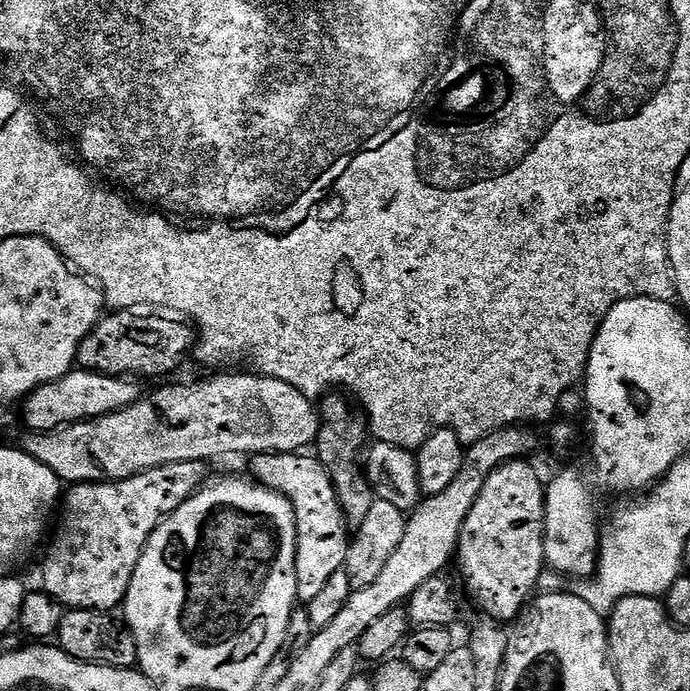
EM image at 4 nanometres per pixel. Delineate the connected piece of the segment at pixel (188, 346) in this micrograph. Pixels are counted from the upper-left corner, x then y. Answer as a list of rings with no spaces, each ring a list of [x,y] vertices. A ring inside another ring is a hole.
[[[116,310],[108,315],[96,323],[78,350],[76,359],[83,371],[121,378],[168,376],[183,366],[184,359],[190,356],[198,339],[191,323],[179,319],[167,320],[164,314],[140,316],[144,314],[132,310]]]

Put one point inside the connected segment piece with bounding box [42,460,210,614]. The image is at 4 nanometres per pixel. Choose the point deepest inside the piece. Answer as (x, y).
(101, 538)

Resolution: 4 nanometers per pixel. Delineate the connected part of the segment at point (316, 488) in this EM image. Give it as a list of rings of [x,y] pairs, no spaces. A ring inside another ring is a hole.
[[[268,452],[262,456],[251,457],[247,461],[247,475],[257,485],[263,486],[282,494],[290,502],[296,519],[296,598],[301,605],[307,606],[334,578],[336,572],[344,567],[344,559],[348,553],[350,543],[350,529],[344,520],[344,511],[338,502],[338,494],[332,485],[332,473],[324,466],[323,459],[316,460],[312,454],[297,454],[295,452]]]

